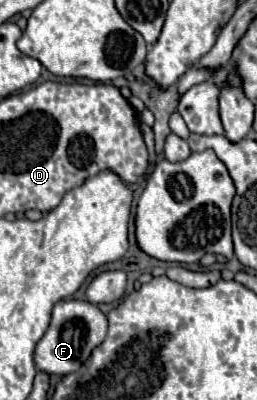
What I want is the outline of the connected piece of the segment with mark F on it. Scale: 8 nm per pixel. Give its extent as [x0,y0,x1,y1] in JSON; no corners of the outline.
[34,300,108,374]

